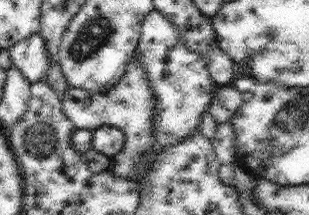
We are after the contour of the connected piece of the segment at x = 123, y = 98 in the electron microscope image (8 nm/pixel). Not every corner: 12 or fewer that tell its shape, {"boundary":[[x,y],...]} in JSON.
{"boundary":[[138,53],[111,91],[69,87],[77,129],[121,129],[107,170],[127,179],[152,152],[156,99]]}

